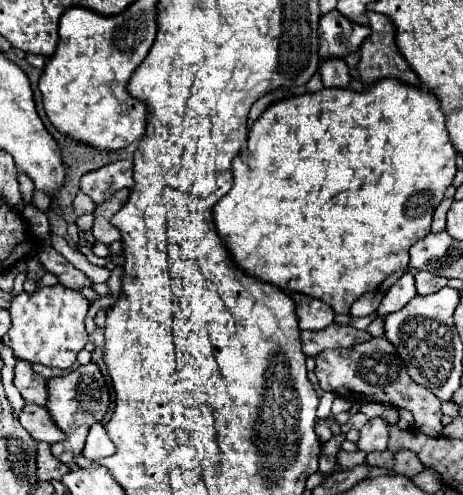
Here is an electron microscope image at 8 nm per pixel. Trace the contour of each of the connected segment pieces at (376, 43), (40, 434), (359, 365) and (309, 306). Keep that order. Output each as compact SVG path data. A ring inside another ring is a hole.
M367 11L371 37L367 37L361 45L361 61L357 71L365 85L383 79L395 77L409 85L421 85L417 73L409 67L405 57L399 53L395 45L395 27L393 23L379 13Z
M27 403L19 415L21 425L31 433L31 437L35 441L45 441L45 443L57 443L63 441L65 435L63 431L51 421L49 413L45 411L45 407L35 405L35 403Z
M371 337L365 343L359 343L349 349L331 349L323 351L315 357L315 375L323 391L331 391L343 399L353 403L383 403L401 407L413 413L415 429L425 433L427 437L439 437L443 433L441 425L441 401L431 395L425 387L419 387L405 369L405 363L399 359L395 347L385 337Z
M289 293L289 297L293 297L293 301L299 305L297 315L299 315L301 329L319 331L319 329L325 329L327 325L333 323L335 311L327 303L315 299L315 297L303 295L303 293Z

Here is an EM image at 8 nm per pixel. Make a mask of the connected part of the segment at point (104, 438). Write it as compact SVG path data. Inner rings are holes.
M95 423L87 435L87 443L83 449L83 457L87 459L101 459L101 457L109 457L115 453L115 445L107 435L105 423Z

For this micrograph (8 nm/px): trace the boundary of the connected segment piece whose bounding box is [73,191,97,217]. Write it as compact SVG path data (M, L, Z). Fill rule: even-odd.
M77 193L77 197L75 197L75 201L73 201L73 207L75 207L75 215L79 217L79 215L83 215L83 213L91 213L97 205L91 201L91 197L87 197L85 193Z

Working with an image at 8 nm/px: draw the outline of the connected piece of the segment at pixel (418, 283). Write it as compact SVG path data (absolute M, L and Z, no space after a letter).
M422 270L415 274L415 286L419 295L431 295L445 285L447 285L447 279L431 275L429 271Z

